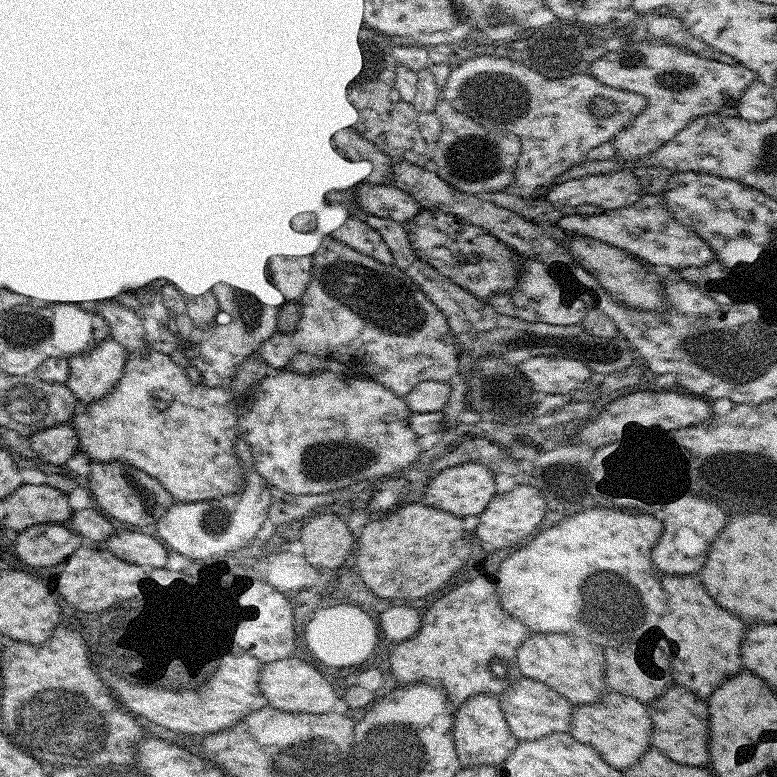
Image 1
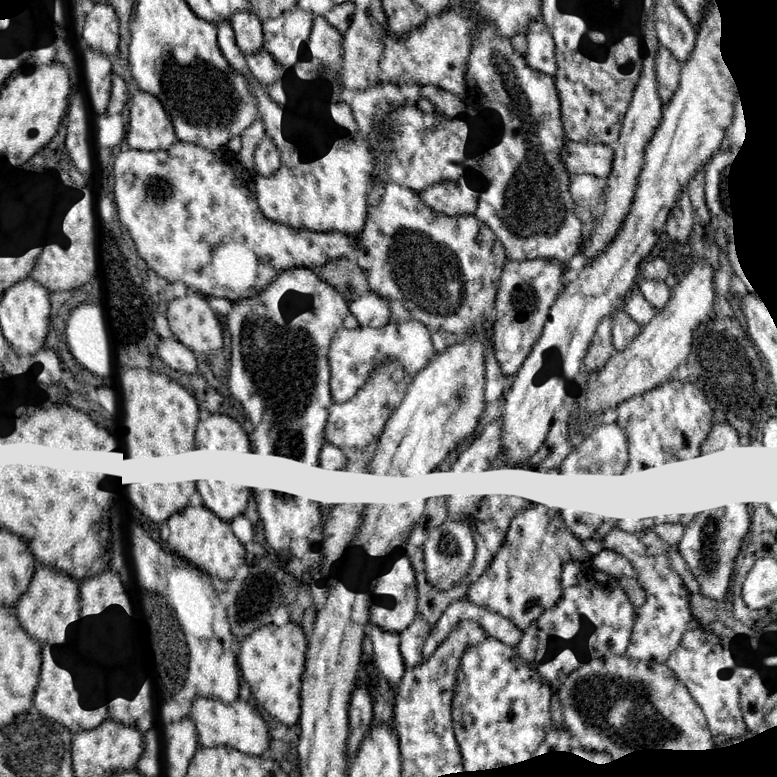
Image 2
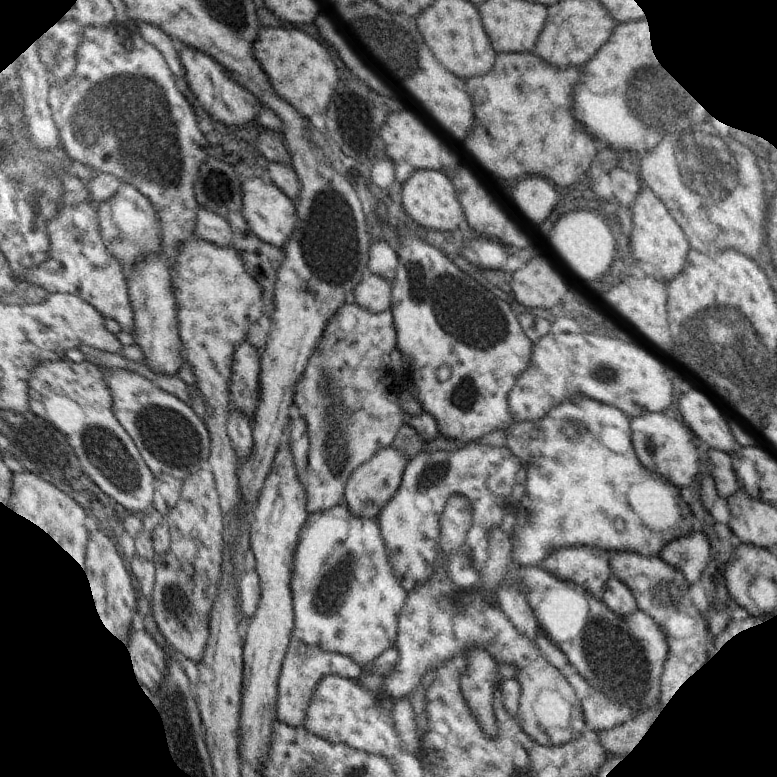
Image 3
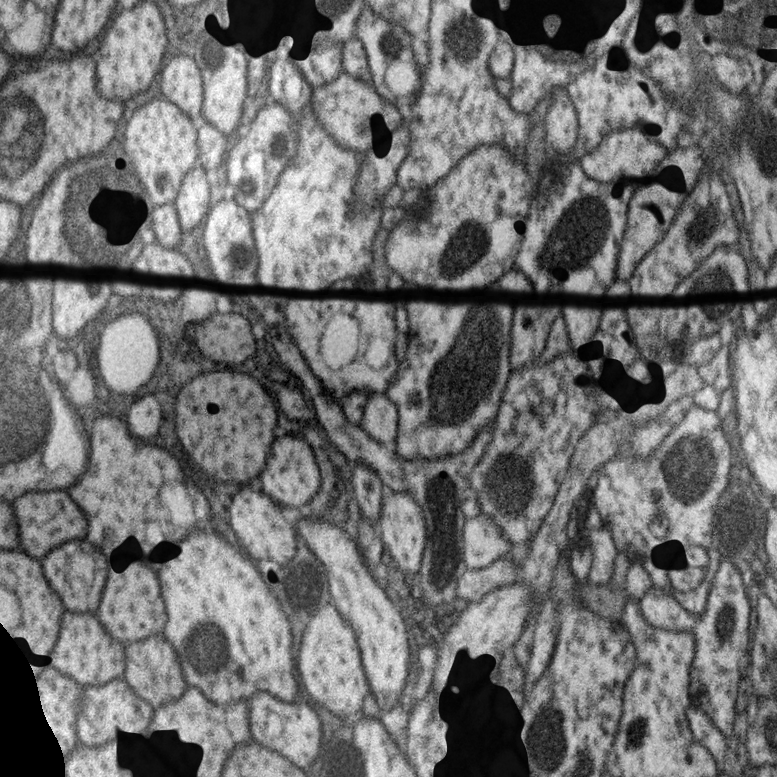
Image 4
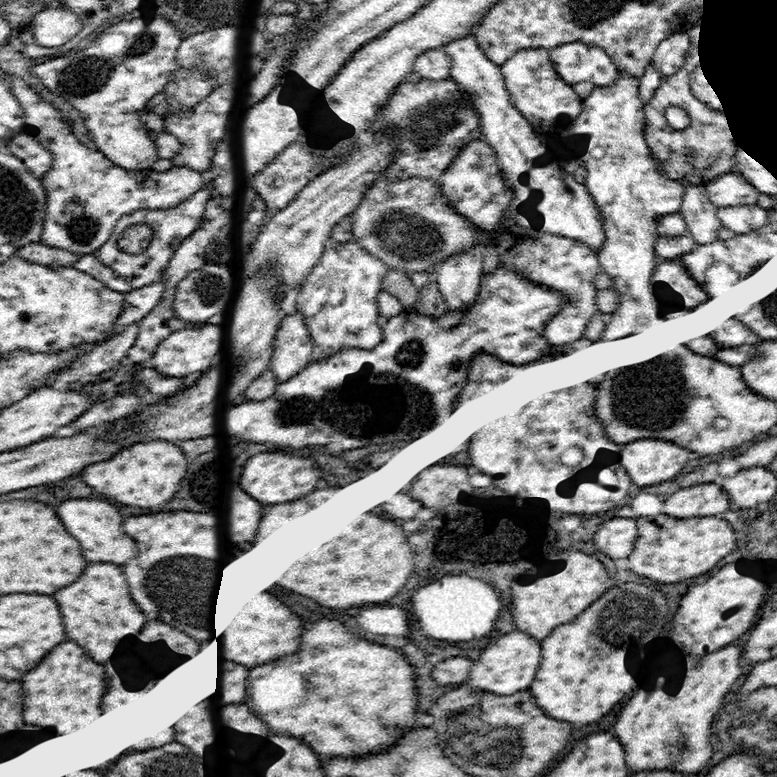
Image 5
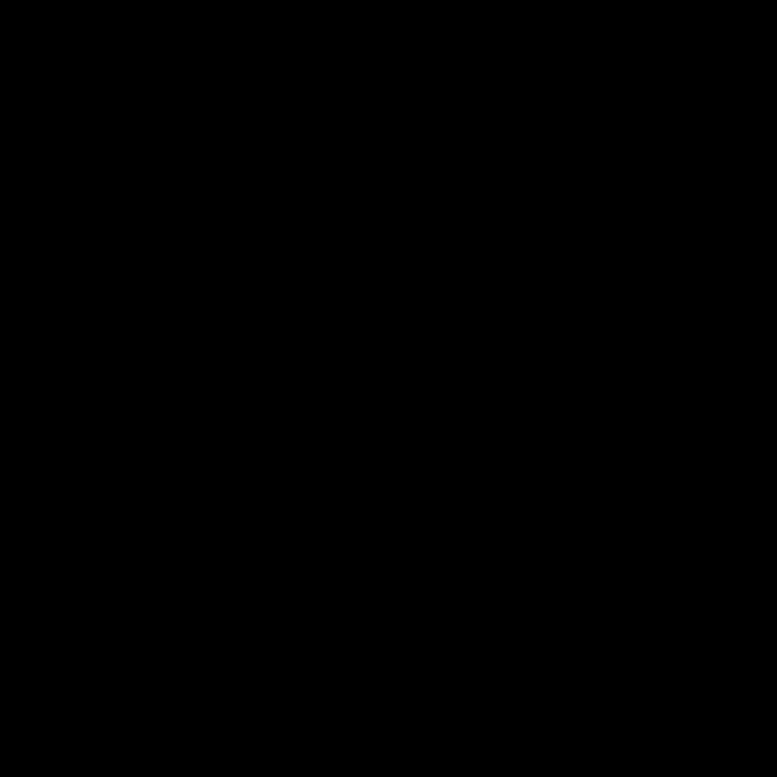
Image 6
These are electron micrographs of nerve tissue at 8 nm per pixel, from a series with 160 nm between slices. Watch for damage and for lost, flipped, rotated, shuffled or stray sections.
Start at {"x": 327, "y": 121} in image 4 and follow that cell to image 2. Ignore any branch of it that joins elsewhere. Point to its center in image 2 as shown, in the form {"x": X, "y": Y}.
{"x": 284, "y": 37}

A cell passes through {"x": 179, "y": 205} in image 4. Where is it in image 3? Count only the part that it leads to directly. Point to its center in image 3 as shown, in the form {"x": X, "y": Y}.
{"x": 704, "y": 417}

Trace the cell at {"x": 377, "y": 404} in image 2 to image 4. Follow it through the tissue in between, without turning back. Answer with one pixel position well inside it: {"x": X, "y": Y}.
{"x": 379, "y": 421}

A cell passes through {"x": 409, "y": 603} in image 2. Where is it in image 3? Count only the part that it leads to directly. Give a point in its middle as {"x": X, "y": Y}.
{"x": 271, "y": 215}

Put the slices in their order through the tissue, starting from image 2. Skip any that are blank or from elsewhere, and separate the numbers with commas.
2, 5, 3, 1, 4

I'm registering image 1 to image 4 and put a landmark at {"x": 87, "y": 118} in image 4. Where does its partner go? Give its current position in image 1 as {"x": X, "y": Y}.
{"x": 56, "y": 647}

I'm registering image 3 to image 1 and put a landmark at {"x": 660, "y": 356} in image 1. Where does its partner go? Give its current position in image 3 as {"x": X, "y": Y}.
{"x": 192, "y": 159}

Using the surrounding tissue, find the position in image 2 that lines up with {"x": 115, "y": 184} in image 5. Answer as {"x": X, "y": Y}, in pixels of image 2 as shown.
{"x": 588, "y": 590}

